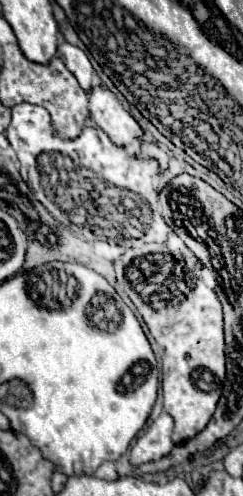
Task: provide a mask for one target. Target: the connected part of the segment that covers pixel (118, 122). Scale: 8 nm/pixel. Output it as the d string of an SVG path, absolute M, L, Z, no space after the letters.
M93 86L89 92L89 112L95 124L109 134L109 138L119 146L129 146L133 138L143 134L141 126L133 116L121 106L117 96L105 86Z

